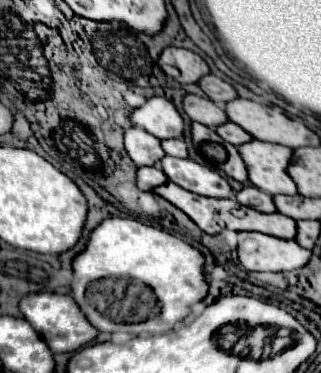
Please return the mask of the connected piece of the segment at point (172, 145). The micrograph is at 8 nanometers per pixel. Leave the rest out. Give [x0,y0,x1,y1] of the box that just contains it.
[161,140,187,158]

